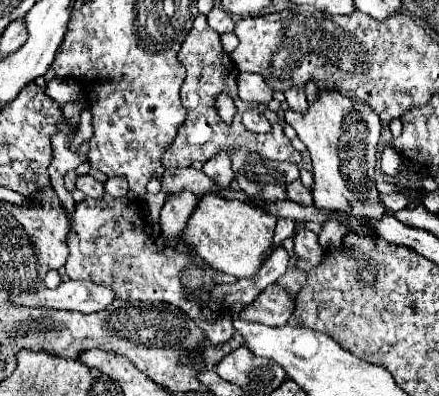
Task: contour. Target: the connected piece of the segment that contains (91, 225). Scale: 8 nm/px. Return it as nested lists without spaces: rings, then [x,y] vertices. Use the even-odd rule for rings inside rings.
[[[105,195],[101,201],[85,199],[77,203],[77,209],[71,217],[69,231],[69,259],[65,263],[69,279],[83,279],[93,283],[113,285],[117,289],[117,297],[121,299],[137,299],[137,301],[165,301],[181,307],[193,321],[201,325],[211,345],[223,345],[233,335],[231,317],[221,315],[215,323],[201,321],[203,301],[209,299],[209,291],[201,295],[201,301],[193,301],[181,287],[179,275],[189,265],[189,257],[179,249],[169,249],[163,245],[155,245],[153,239],[145,235],[145,217],[137,203],[129,203],[127,199],[113,199]]]

